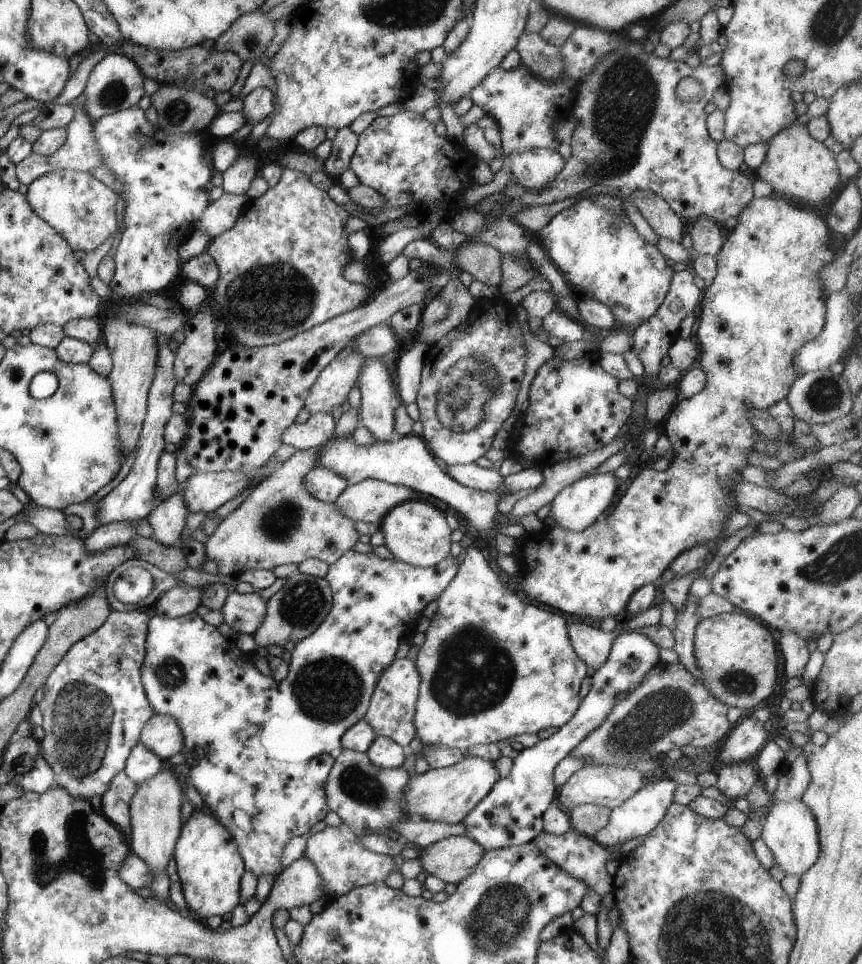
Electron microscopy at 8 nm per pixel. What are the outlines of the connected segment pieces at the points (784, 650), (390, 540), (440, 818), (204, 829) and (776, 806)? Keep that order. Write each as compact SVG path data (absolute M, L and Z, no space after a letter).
M784 632L776 637L779 643L779 652L783 658L783 672L787 678L800 677L805 664L807 664L807 642L795 633Z
M409 499L396 504L380 519L380 531L384 538L382 544L394 558L411 566L430 567L449 555L451 530L445 523L445 514L419 500Z
M465 757L448 767L428 769L415 774L402 788L402 810L407 819L412 821L426 820L429 822L443 822L443 824L459 824L465 815L491 790L493 783L499 780L499 774L494 761L481 757Z
M204 809L192 811L189 819L180 826L172 857L190 914L203 922L209 916L227 918L238 904L239 879L245 871L243 859L227 829Z
M799 799L774 800L762 823L761 840L769 848L774 864L787 874L801 876L815 862L819 852L818 828L811 809Z

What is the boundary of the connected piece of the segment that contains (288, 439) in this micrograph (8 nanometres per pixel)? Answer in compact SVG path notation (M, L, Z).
M313 413L302 424L291 423L283 429L280 442L295 450L307 450L323 445L333 434L334 420L331 413Z

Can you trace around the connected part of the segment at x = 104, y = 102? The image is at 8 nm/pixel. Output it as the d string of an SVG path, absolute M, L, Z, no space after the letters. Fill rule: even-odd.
M117 53L103 55L101 60L94 64L90 70L89 78L87 78L83 90L87 99L83 103L82 110L94 122L103 115L136 105L137 101L143 96L142 82L143 74L130 58Z

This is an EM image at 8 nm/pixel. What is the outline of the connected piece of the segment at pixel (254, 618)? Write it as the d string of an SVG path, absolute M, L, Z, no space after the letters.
M230 590L220 609L229 628L238 634L252 635L263 620L266 601L257 592L238 593Z

